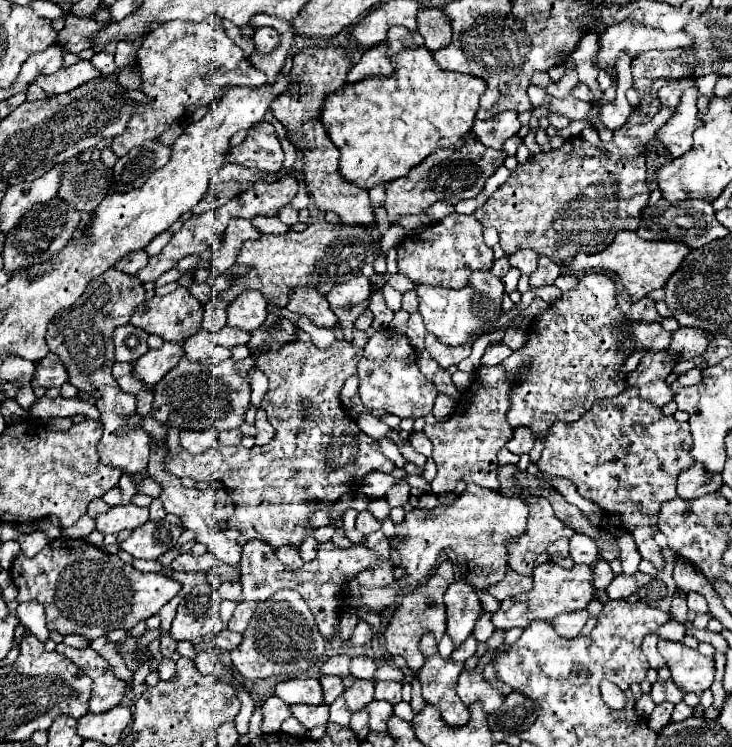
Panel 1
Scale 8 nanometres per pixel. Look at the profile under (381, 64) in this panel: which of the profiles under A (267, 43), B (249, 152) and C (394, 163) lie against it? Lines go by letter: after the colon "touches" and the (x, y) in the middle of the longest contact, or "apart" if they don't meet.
A: apart
B: apart
C: touches (374, 74)

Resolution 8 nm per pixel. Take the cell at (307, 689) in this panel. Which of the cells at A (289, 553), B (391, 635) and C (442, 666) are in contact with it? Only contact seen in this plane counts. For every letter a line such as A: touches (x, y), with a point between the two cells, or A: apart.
A: apart
B: apart
C: apart

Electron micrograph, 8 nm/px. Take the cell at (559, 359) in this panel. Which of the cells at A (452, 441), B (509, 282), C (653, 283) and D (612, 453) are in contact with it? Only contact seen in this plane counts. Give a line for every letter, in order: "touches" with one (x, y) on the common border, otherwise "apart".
A: touches (508, 393)
B: apart
C: touches (604, 272)
D: touches (584, 412)

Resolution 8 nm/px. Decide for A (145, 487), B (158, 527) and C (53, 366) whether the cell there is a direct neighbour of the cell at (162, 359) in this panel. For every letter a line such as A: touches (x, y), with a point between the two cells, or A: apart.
A: apart
B: apart
C: apart

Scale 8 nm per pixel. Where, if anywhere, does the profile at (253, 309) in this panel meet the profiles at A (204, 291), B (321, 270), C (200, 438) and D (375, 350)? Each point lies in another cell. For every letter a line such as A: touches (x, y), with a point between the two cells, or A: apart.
A: apart
B: touches (248, 290)
C: apart
D: apart

